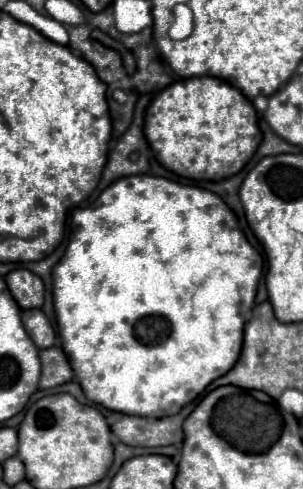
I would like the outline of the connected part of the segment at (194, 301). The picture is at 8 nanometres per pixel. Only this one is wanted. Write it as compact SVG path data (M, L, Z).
M128 176L112 182L90 206L76 208L72 214L72 240L66 248L62 260L54 266L56 270L56 324L62 338L62 350L68 354L70 366L86 394L88 400L122 414L134 416L154 416L164 418L178 414L180 408L196 400L204 388L216 378L224 376L238 360L242 350L242 328L246 313L255 303L258 280L262 276L262 256L250 246L246 236L234 226L234 212L222 202L222 198L210 190L180 184L160 176Z

